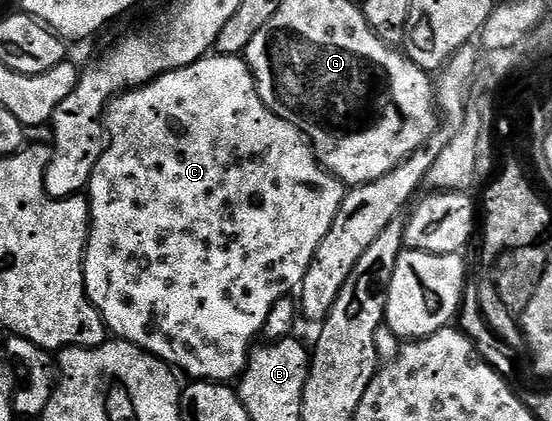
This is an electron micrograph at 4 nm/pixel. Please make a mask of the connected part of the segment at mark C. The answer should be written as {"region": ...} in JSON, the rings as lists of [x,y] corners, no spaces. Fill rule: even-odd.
{"region":[[[209,53],[196,63],[191,63],[182,69],[171,71],[165,75],[159,75],[157,79],[151,79],[142,87],[134,87],[131,91],[125,91],[124,94],[117,95],[108,105],[104,117],[104,126],[106,128],[106,146],[102,157],[98,161],[98,165],[94,165],[94,173],[90,177],[86,188],[88,212],[92,214],[92,221],[88,228],[88,247],[84,251],[84,284],[86,285],[89,301],[94,305],[94,309],[98,309],[98,313],[104,318],[104,326],[108,328],[115,338],[124,339],[127,343],[138,345],[144,351],[147,351],[149,355],[158,357],[173,369],[179,369],[181,372],[184,370],[189,375],[187,377],[189,380],[222,383],[225,385],[239,380],[240,376],[244,373],[244,368],[248,366],[248,356],[257,342],[257,340],[255,341],[256,337],[258,339],[257,333],[260,333],[266,325],[270,309],[273,309],[274,305],[282,300],[282,298],[291,296],[299,288],[300,283],[306,277],[306,273],[314,261],[314,253],[318,253],[318,245],[322,245],[322,237],[326,237],[326,233],[330,233],[330,225],[334,225],[334,217],[338,213],[338,209],[342,205],[346,194],[345,184],[341,183],[332,172],[324,169],[324,166],[322,166],[312,151],[308,140],[305,139],[304,135],[290,120],[278,117],[264,104],[256,88],[256,79],[252,75],[251,67],[248,66],[247,58],[238,55]],[[212,315],[229,315],[232,320],[229,321],[228,327],[232,331],[212,331]]]}

